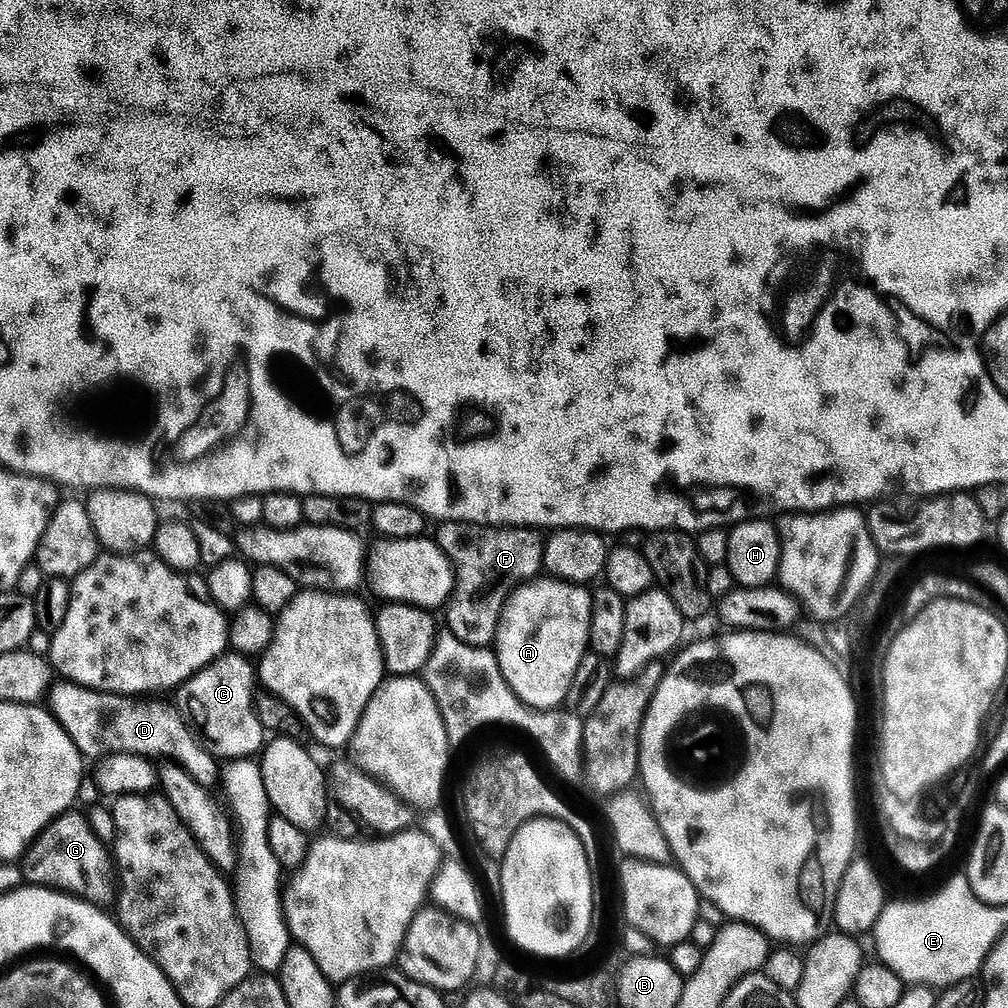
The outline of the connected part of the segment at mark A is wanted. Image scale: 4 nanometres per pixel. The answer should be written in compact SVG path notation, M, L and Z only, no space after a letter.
M537 578L522 587L517 588L511 596L508 597L508 604L504 608L504 613L500 615L500 630L498 633L498 643L495 645L494 651L500 662L500 669L506 678L506 682L514 690L517 698L528 705L529 708L535 708L538 712L546 712L556 710L567 701L568 691L574 682L574 674L578 674L578 666L582 666L582 658L588 655L590 645L590 622L592 621L592 592L587 587L578 584L568 584L564 580L555 578Z

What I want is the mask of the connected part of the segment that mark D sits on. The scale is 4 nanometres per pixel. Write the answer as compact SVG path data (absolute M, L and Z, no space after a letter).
M60 682L55 685L51 700L50 711L52 715L64 727L66 734L70 734L70 738L77 750L80 751L80 755L89 761L97 760L100 762L110 756L142 756L145 758L165 756L165 761L179 765L193 780L197 780L202 785L212 786L215 780L217 783L221 779L222 768L217 757L213 756L207 747L201 743L197 733L190 727L189 721L180 713L175 703L159 704L156 701L159 699L156 698L111 696L108 692L96 692L93 688L81 688L78 684L67 682Z

